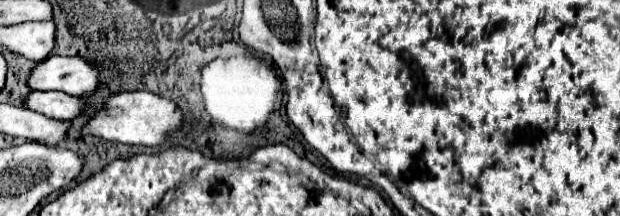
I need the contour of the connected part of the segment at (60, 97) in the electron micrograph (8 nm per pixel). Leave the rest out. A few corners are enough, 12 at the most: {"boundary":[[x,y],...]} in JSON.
{"boundary":[[30,91],[24,107],[52,119],[74,119],[84,101],[60,91]]}

